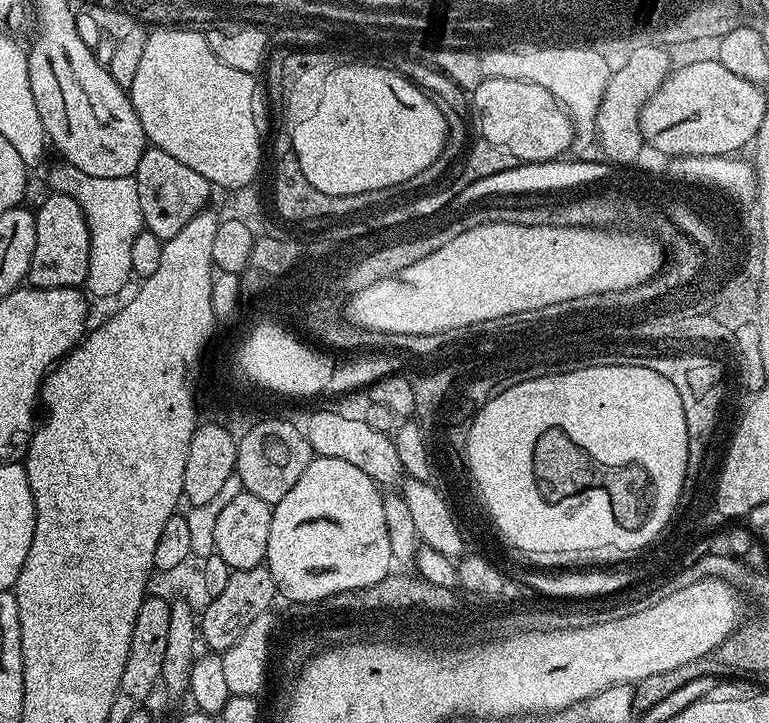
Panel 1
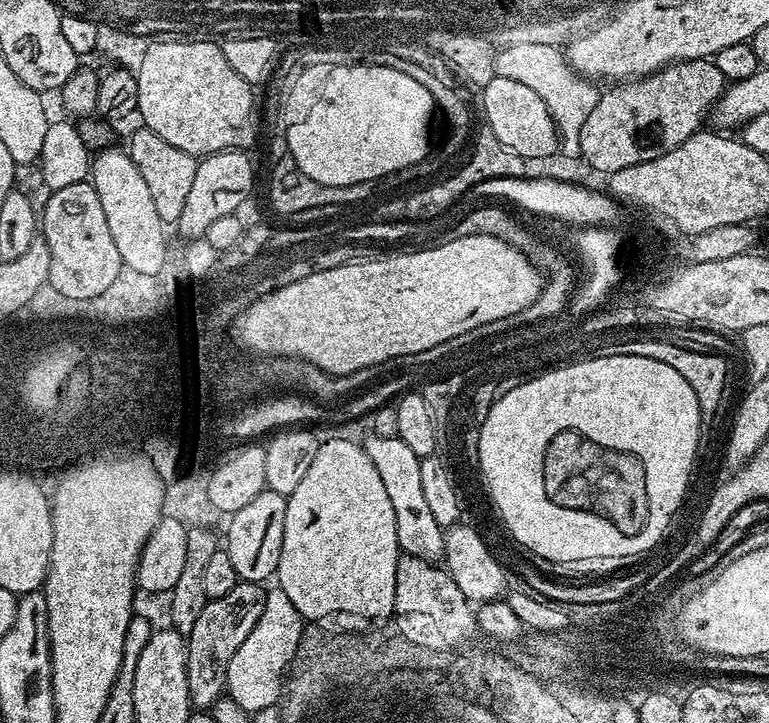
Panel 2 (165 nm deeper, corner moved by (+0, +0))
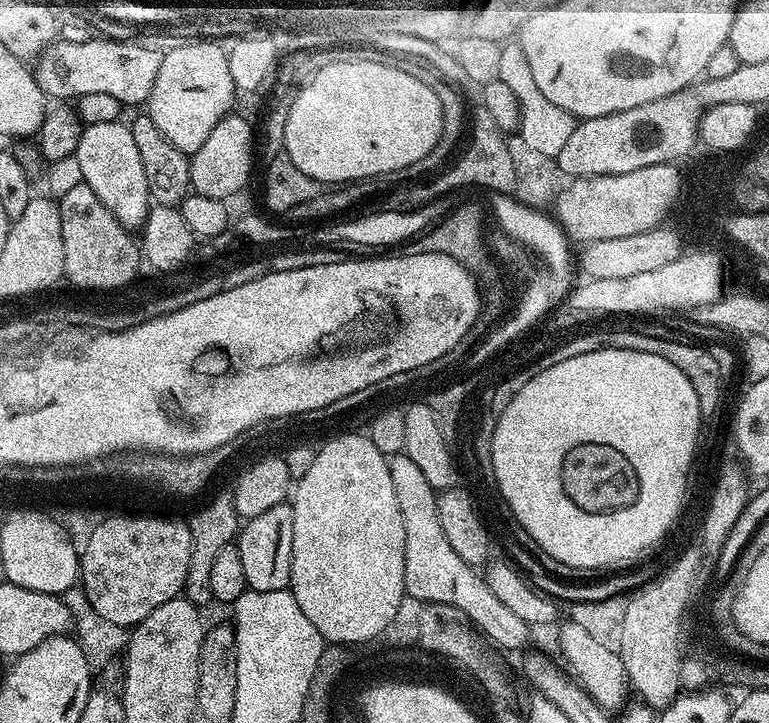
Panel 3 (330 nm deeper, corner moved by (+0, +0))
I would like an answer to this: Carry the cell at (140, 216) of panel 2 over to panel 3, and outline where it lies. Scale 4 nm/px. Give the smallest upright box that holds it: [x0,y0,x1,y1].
[75,120,150,230]

